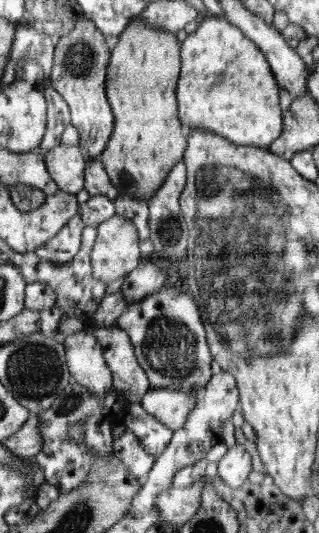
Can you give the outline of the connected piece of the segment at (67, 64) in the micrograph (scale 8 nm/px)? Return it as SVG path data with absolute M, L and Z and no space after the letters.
M85 16L75 22L71 32L61 36L53 50L51 86L64 98L70 108L70 123L77 128L80 147L92 158L106 150L107 140L114 132L114 112L105 96L105 74L111 52L101 30Z

